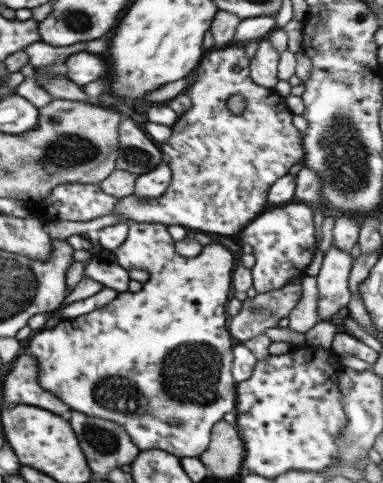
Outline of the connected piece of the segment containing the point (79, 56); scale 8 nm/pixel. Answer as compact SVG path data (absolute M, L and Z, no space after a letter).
M78 52L66 58L67 75L70 81L80 84L81 86L105 78L106 71L109 71L109 65L106 57L90 52Z

